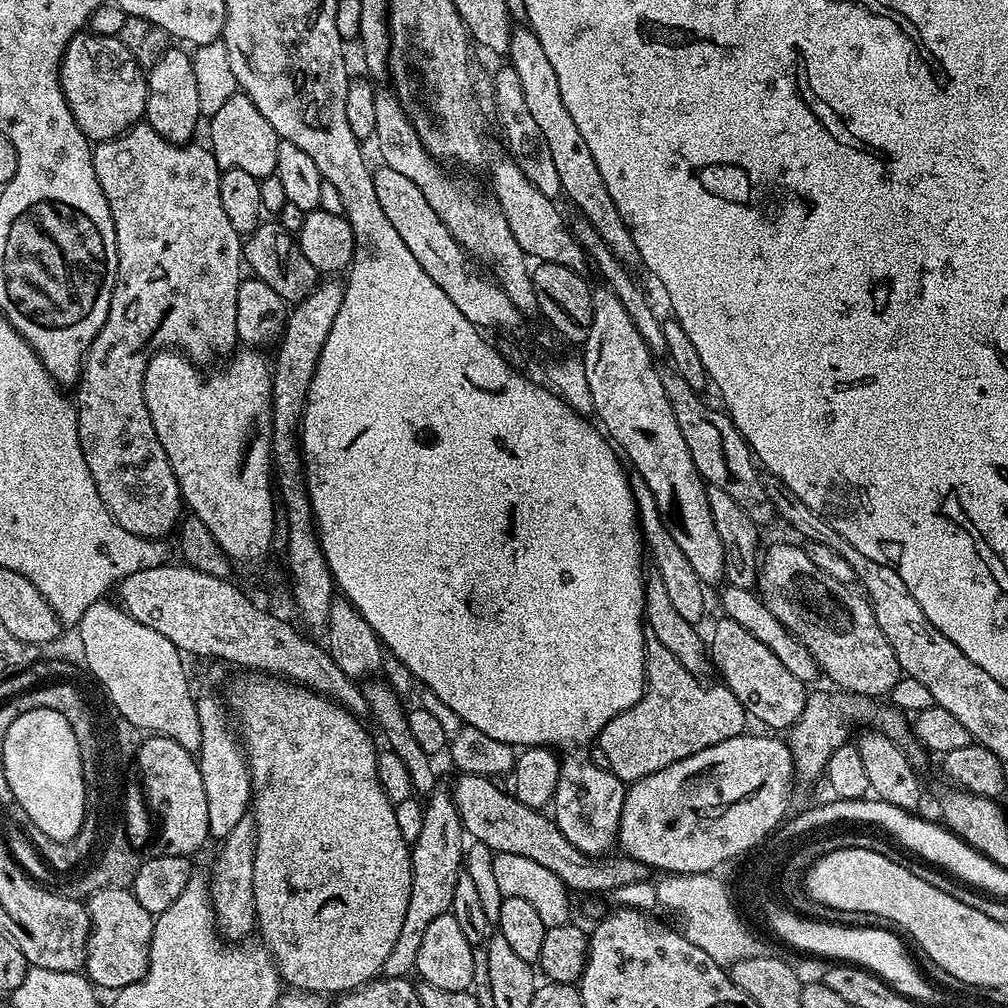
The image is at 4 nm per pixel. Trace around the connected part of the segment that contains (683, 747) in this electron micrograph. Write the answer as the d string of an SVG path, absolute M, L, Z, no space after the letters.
M649 639L644 646L644 693L642 698L630 710L610 718L598 737L600 752L604 755L603 763L609 772L625 782L635 782L670 766L674 762L682 762L682 758L690 758L690 754L698 754L698 750L706 750L710 746L718 746L718 742L726 742L726 738L745 735L744 723L750 717L745 712L742 702L734 698L732 691L723 682L703 684L705 681L694 675L662 642Z

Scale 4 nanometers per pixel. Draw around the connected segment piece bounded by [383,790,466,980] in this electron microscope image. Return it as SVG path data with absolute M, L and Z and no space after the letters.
M437 790L426 797L422 834L418 834L418 838L411 841L410 847L412 849L410 906L406 906L406 919L402 922L398 942L394 942L384 963L383 975L390 980L407 977L415 969L418 949L422 946L422 938L426 934L426 929L430 927L430 922L447 913L452 907L454 886L458 886L458 878L465 863L466 833L451 791Z

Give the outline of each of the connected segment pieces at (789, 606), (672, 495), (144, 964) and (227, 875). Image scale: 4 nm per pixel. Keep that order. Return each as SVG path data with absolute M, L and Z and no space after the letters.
M772 544L763 549L762 559L758 564L758 595L766 610L770 610L770 614L774 614L774 618L778 618L778 622L782 622L782 626L786 626L786 630L795 634L800 639L800 644L810 650L810 654L816 659L817 669L823 675L825 672L836 683L833 685L839 691L851 692L853 696L887 697L902 675L898 658L894 658L894 647L890 646L886 635L882 634L869 601L863 595L855 596L844 588L847 587L840 580L827 576L823 570L814 566L803 547Z
M596 286L591 291L593 320L588 337L582 343L582 359L586 382L590 382L595 419L605 433L612 434L615 447L626 460L628 455L627 463L636 467L635 475L641 476L650 486L664 525L674 534L674 542L678 542L698 578L706 586L721 583L724 580L724 547L710 515L706 481L694 466L694 458L690 458L690 446L686 446L682 430L678 430L674 410L670 410L670 398L666 398L666 390L662 390L657 361L618 295L607 286Z
M103 888L86 901L90 927L83 971L97 989L119 990L138 982L148 972L153 913L144 909L127 888Z
M244 816L219 845L220 853L210 871L210 899L216 916L216 931L225 941L240 942L253 935L257 927L254 906L254 854L256 853L256 821Z

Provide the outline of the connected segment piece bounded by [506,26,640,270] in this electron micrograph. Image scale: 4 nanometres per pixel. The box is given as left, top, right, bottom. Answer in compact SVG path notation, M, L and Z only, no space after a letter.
M513 27L506 59L510 67L517 72L526 107L538 125L538 130L542 130L546 146L550 146L561 193L565 197L568 195L569 200L577 208L576 212L594 226L602 236L602 241L609 246L614 258L627 269L635 269L640 264L638 246L634 246L630 230L626 222L622 222L618 206L614 206L614 198L610 198L610 190L606 190L606 182L602 182L602 174L594 162L594 154L590 154L590 146L586 146L586 141L582 139L574 118L570 118L570 110L566 110L566 102L562 102L562 89L558 86L554 65L550 63L550 58L546 58L546 50L542 50L542 42L538 42L531 28Z

